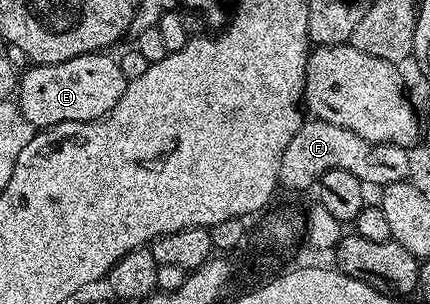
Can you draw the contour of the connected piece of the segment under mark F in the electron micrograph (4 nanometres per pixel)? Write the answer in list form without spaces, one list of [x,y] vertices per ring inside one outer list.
[[[320,118],[305,120],[297,128],[293,140],[281,152],[281,168],[279,169],[279,185],[287,190],[307,190],[314,187],[325,176],[325,172],[333,172],[333,168],[341,168],[341,172],[349,172],[357,176],[368,187],[382,188],[402,182],[411,170],[411,158],[408,147],[397,144],[377,144],[365,140],[365,136],[357,136],[349,128],[341,128],[341,124],[329,124]]]

